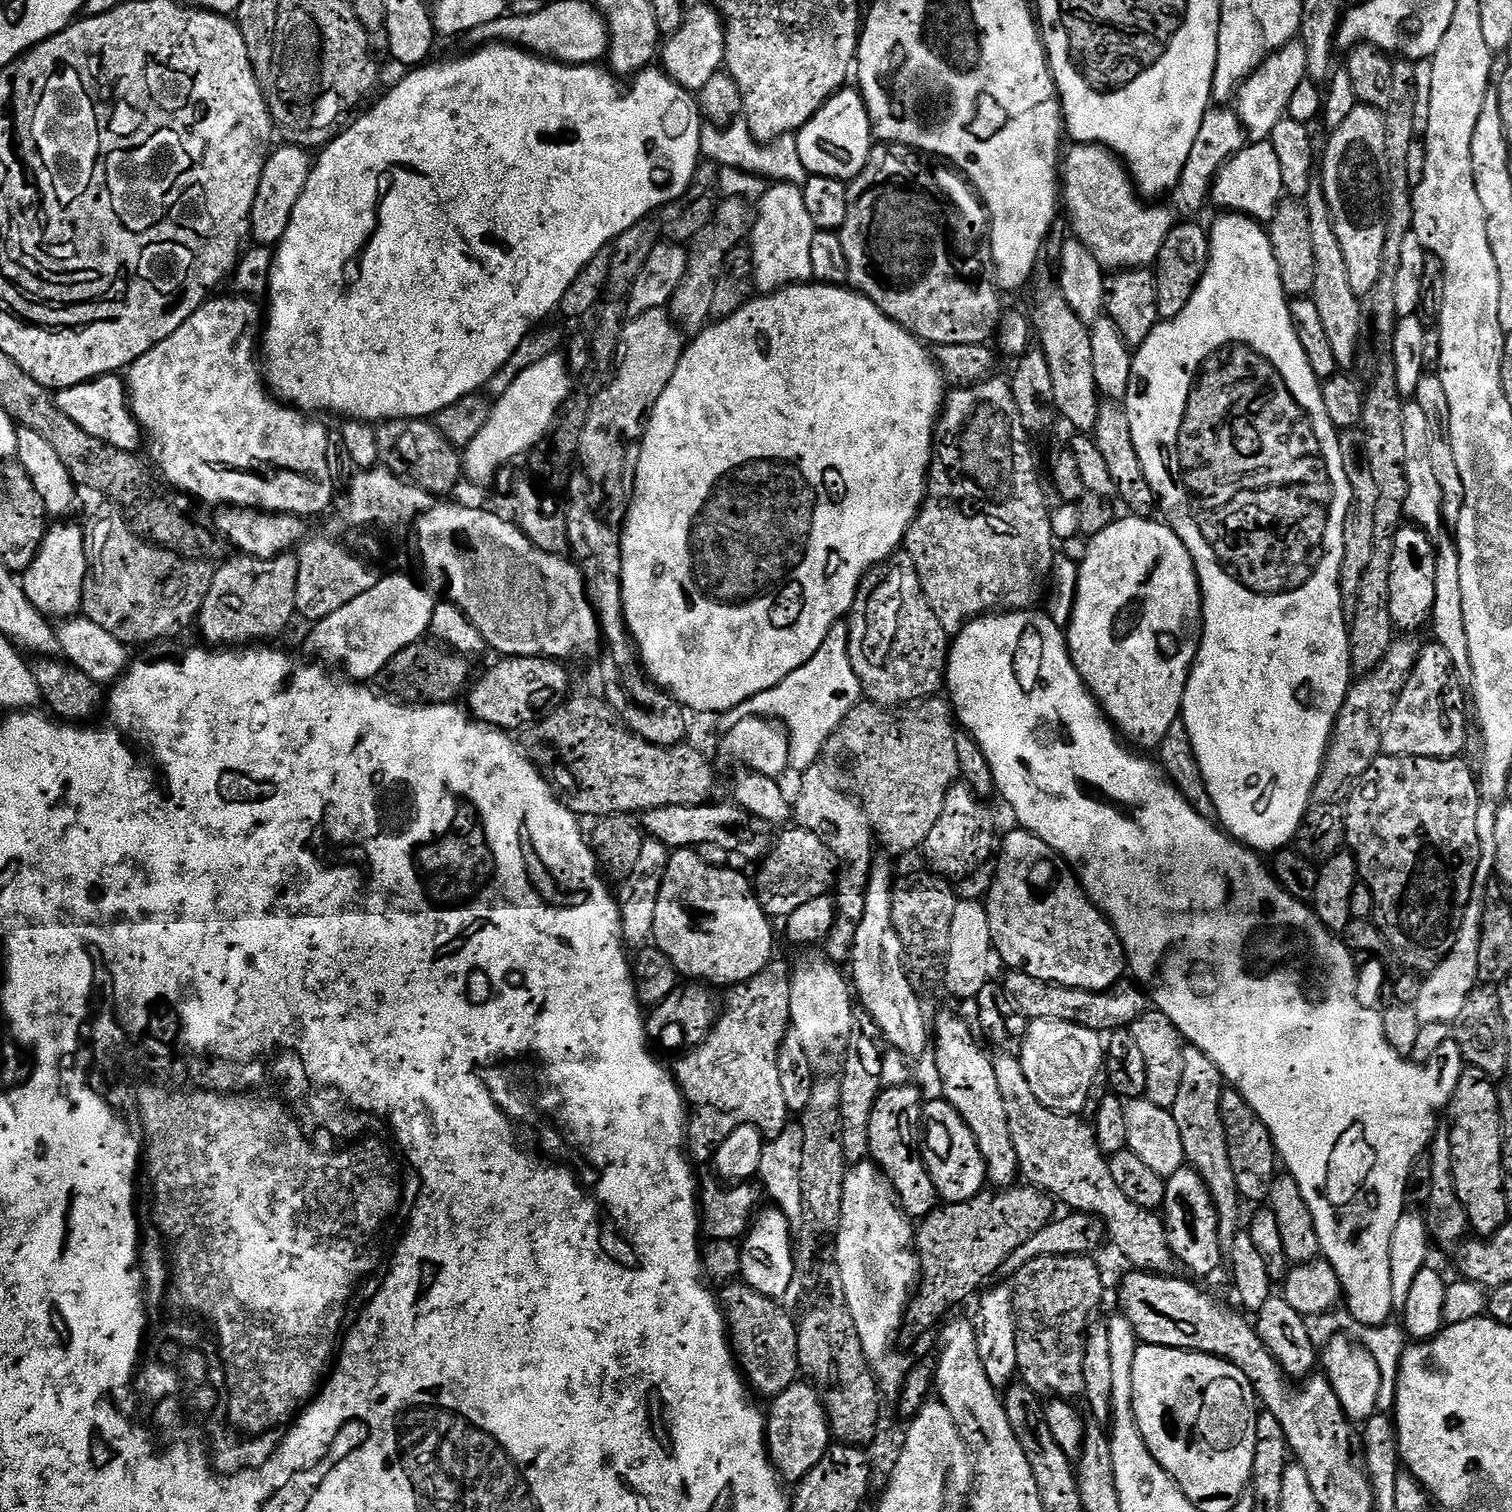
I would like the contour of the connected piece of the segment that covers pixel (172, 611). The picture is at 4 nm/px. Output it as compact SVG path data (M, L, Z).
M108 516L90 532L88 577L83 615L126 646L168 640L197 623L202 602L210 594L211 563L187 560L176 552L136 536L127 519Z

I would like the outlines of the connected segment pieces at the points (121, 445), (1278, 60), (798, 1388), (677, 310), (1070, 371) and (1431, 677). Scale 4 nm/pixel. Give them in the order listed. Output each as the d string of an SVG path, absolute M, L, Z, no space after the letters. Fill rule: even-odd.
M109 374L97 376L94 380L87 380L84 384L75 384L69 388L59 389L55 393L56 405L74 422L94 438L104 444L118 446L118 450L136 452L139 449L142 429L132 415L132 405L128 398L125 381L119 375ZM120 379L120 380L119 380Z
M1293 42L1277 52L1271 52L1250 79L1240 85L1234 97L1234 111L1240 117L1249 141L1264 142L1271 137L1274 126L1287 117L1290 97L1307 75L1306 46L1302 42Z
M808 1382L792 1384L771 1401L772 1409L766 1412L766 1443L772 1465L785 1481L799 1482L825 1460L833 1443L832 1429L828 1427L828 1415L820 1395Z
M724 198L717 203L714 218L706 222L702 234L692 239L688 248L686 278L682 278L682 286L678 286L670 305L672 319L679 323L685 333L699 334L709 323L714 290L717 289L718 280L725 272L727 255L745 243L746 237L752 231L753 219L754 212L749 201Z
M1055 283L1044 284L1036 292L1036 309L1031 309L1030 319L1038 344L1043 349L1051 381L1054 384L1054 405L1059 419L1076 427L1080 434L1096 431L1101 395L1094 382L1094 361L1090 350L1090 328L1070 310Z
M1425 643L1384 724L1381 753L1443 760L1459 757L1468 744L1468 720L1470 724L1470 712L1464 709L1464 692L1460 689L1459 679L1446 646Z

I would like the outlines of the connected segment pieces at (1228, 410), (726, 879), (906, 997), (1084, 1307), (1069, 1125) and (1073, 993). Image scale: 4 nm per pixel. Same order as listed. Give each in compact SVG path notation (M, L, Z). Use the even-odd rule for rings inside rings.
M1220 214L1220 217L1210 224L1210 243L1212 249L1208 255L1208 265L1204 271L1202 282L1198 282L1198 290L1194 290L1194 298L1186 302L1186 310L1178 314L1172 320L1165 320L1157 324L1156 328L1146 338L1146 342L1141 348L1135 349L1132 358L1132 377L1130 378L1130 390L1126 398L1122 401L1124 408L1130 418L1130 434L1134 434L1134 450L1138 450L1138 462L1142 462L1142 470L1154 490L1156 499L1161 509L1168 511L1167 519L1170 526L1182 538L1186 550L1196 567L1196 577L1200 580L1200 599L1202 601L1202 635L1200 637L1200 649L1196 655L1196 661L1192 664L1192 672L1186 682L1184 691L1184 706L1182 709L1182 719L1186 724L1186 730L1189 731L1190 742L1193 746L1193 754L1201 768L1202 778L1205 780L1206 788L1209 790L1210 798L1216 807L1215 819L1226 829L1229 836L1243 842L1247 847L1255 850L1257 853L1275 854L1281 848L1287 848L1293 843L1302 826L1304 816L1308 813L1310 805L1313 803L1312 791L1318 782L1318 774L1324 765L1324 755L1328 753L1328 743L1332 741L1332 728L1336 725L1338 714L1344 705L1344 699L1349 688L1354 683L1354 673L1352 671L1352 651L1348 645L1349 625L1344 620L1344 607L1342 606L1342 590L1340 589L1340 571L1342 570L1342 554L1344 553L1344 527L1346 526L1346 514L1352 505L1352 487L1346 478L1346 470L1342 466L1342 450L1340 449L1340 437L1338 429L1332 424L1329 415L1326 412L1326 405L1323 401L1322 382L1310 370L1310 358L1306 358L1306 350L1302 350L1302 342L1298 338L1296 324L1292 320L1292 309L1290 307L1290 297L1282 286L1282 278L1278 274L1278 262L1274 258L1272 243L1268 237L1265 225L1257 222L1250 216L1239 214Z
M677 848L668 857L658 906L654 909L652 940L670 958L681 977L708 986L731 986L754 978L770 963L772 956L772 928L770 917L762 910L754 891L754 884L729 866L708 865L696 850Z
M876 858L872 862L870 882L866 886L866 910L862 910L862 922L858 922L858 930L850 949L850 980L854 985L859 1007L861 1004L868 1011L867 1019L876 1025L887 1047L896 1049L909 1058L915 1058L929 1051L930 1024L929 1021L928 1024L924 1021L924 1008L916 997L918 992L906 967L906 953L894 926L894 875L892 876L891 866L887 864L889 861L884 860Z
M1091 1255L1034 1258L1034 1262L1026 1262L1011 1281L1018 1338L1018 1376L1037 1394L1052 1392L1048 1394L1069 1402L1084 1395L1084 1337L1093 1323L1092 1315L1104 1300L1104 1280L1100 1277L1099 1266L1092 1260L1095 1259Z
M997 1055L992 1065L994 1078L998 1078L998 1094L1002 1094L1002 1102L1006 1102L1006 1118L1010 1118L1010 1138L1014 1138L1014 1152L1018 1154L1021 1177L1031 1187L1040 1189L1059 1203L1061 1200L1066 1206L1065 1209L1096 1216L1104 1223L1104 1231L1110 1244L1113 1244L1132 1263L1133 1269L1157 1274L1171 1273L1172 1267L1177 1267L1178 1261L1168 1241L1167 1224L1155 1211L1140 1208L1134 1202L1130 1202L1126 1194L1122 1194L1118 1182L1114 1182L1114 1174L1110 1174L1106 1155L1099 1149L1095 1127L1089 1121L1081 1119L1079 1115L1055 1112L1042 1106L1042 1102L1034 1098L1034 1090L1030 1090L1026 1074L1022 1074L1019 1055Z
M1008 970L1005 973L1002 983L1006 994L1014 1002L1016 1009L1023 1016L1027 1016L1029 1021L1050 1018L1062 1022L1074 1022L1078 1026L1086 1026L1101 1034L1111 1034L1117 1029L1127 1029L1150 1008L1150 1000L1145 989L1128 978L1117 980L1105 992L1091 992L1081 988L1051 984L1042 978L1030 978L1030 974L1022 970Z

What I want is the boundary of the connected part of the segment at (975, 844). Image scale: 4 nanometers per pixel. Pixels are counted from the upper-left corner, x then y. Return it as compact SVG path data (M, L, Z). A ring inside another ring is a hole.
M966 782L953 784L946 794L946 806L942 806L942 815L938 822L934 822L934 830L930 830L922 849L922 855L928 859L927 867L935 875L945 878L972 876L991 856L993 859L998 836L996 840L992 812L986 805L980 804L980 800L981 797Z

